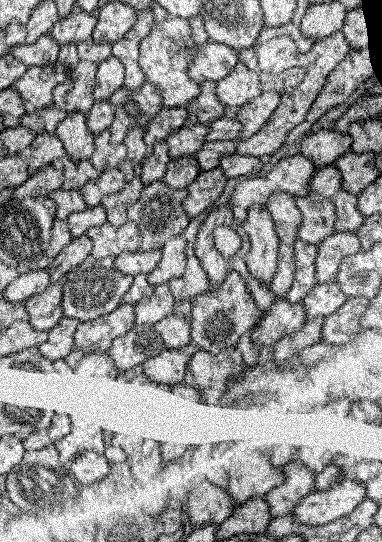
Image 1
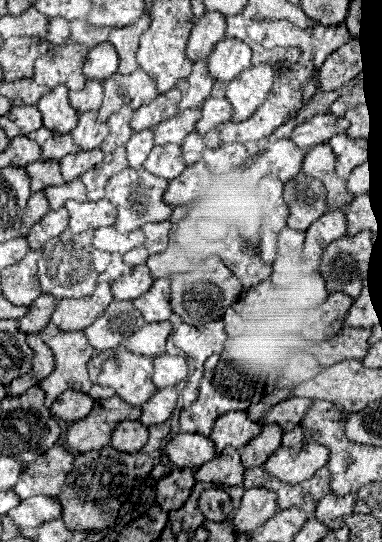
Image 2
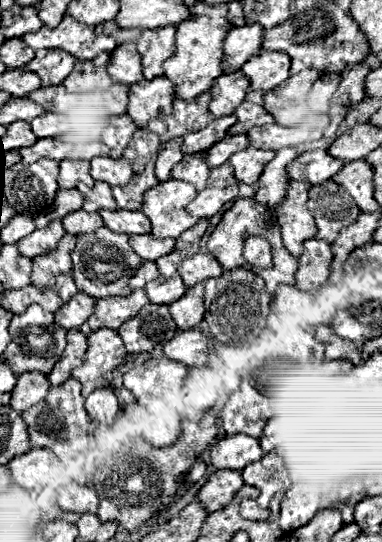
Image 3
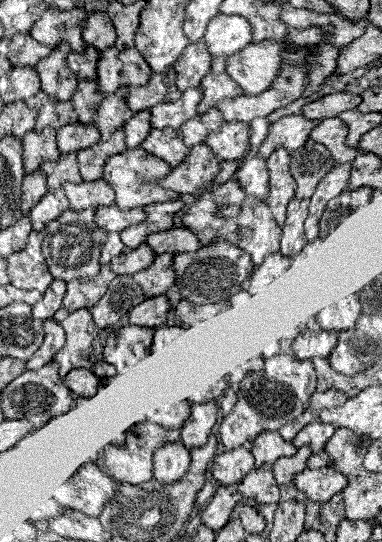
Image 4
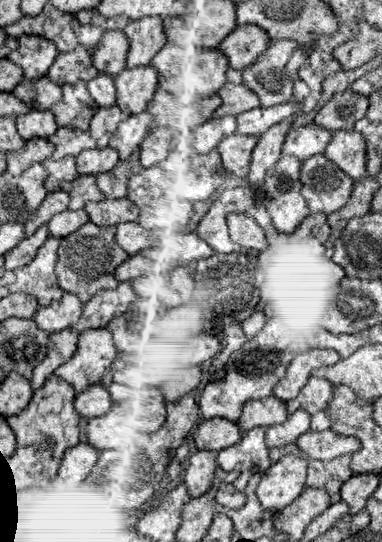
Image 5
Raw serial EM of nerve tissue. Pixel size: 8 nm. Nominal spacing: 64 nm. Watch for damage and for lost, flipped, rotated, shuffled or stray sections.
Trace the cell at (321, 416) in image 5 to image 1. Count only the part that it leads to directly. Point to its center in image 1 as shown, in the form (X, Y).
(331, 473)

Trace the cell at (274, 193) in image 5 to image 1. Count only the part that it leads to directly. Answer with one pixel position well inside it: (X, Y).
(284, 213)

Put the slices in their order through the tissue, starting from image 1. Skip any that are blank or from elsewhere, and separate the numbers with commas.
1, 2, 4, 3, 5

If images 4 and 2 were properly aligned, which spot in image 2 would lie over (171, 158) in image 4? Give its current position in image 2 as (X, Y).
(168, 175)

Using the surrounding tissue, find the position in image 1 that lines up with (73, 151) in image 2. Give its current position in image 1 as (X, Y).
(93, 174)

